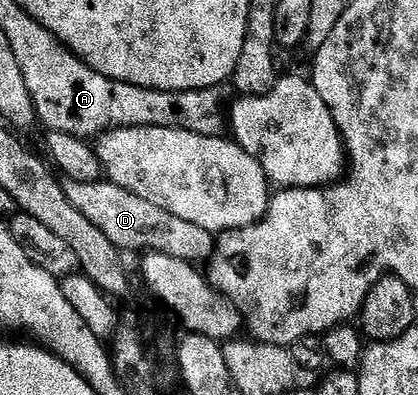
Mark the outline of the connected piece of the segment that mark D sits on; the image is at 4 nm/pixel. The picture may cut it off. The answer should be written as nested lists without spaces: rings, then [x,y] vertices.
[[[107,179],[94,183],[65,180],[63,186],[66,199],[70,199],[70,203],[74,203],[74,207],[78,207],[78,211],[82,211],[82,215],[121,251],[140,249],[144,253],[161,253],[193,263],[205,262],[212,255],[214,234],[206,231],[206,227],[186,223],[186,219],[178,219],[178,215],[170,215],[170,211],[162,211],[162,207],[154,207],[154,203],[146,203],[146,199],[138,199],[138,195]]]

